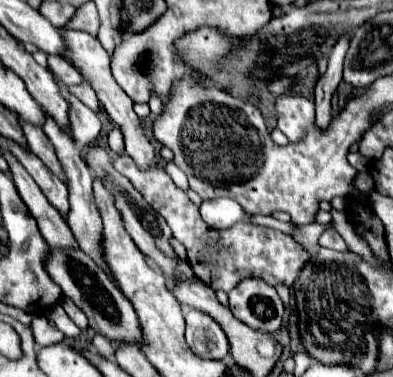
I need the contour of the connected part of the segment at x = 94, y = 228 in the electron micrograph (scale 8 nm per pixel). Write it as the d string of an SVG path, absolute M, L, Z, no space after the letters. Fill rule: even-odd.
M44 114L44 134L50 138L52 146L56 148L56 156L60 160L60 166L66 174L66 184L68 184L68 192L70 192L70 212L66 216L66 222L70 224L72 228L72 234L78 242L78 246L94 260L94 262L100 262L100 266L104 268L104 272L110 276L108 272L108 266L104 264L104 258L100 254L100 232L102 232L102 220L100 220L100 214L96 210L96 204L94 204L94 196L92 196L92 172L88 170L80 150L76 148L76 142L74 138L66 132L66 130L60 130L60 126L56 126L56 122L52 122L52 118L48 118L48 114Z

